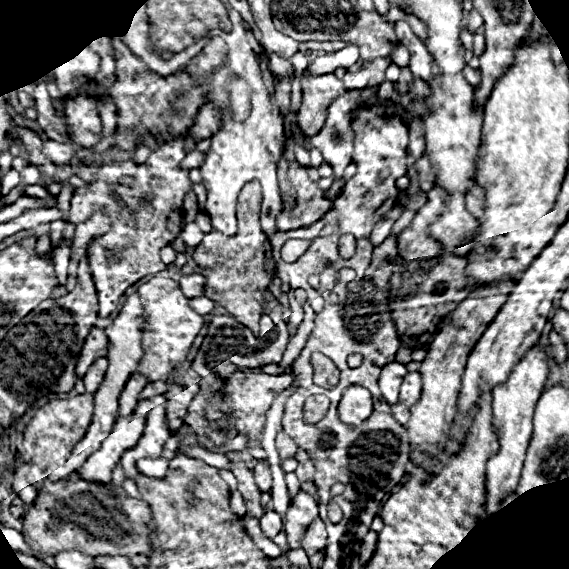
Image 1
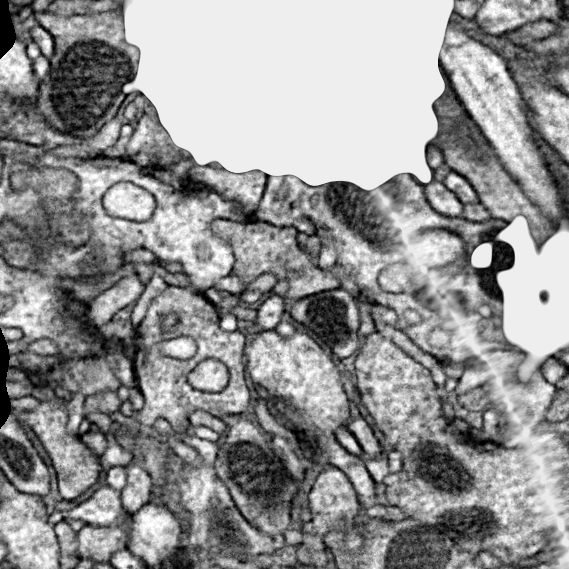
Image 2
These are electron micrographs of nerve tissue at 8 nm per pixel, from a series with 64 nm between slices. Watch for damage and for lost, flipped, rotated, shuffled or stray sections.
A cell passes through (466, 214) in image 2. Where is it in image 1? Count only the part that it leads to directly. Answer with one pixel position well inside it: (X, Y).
(402, 414)

